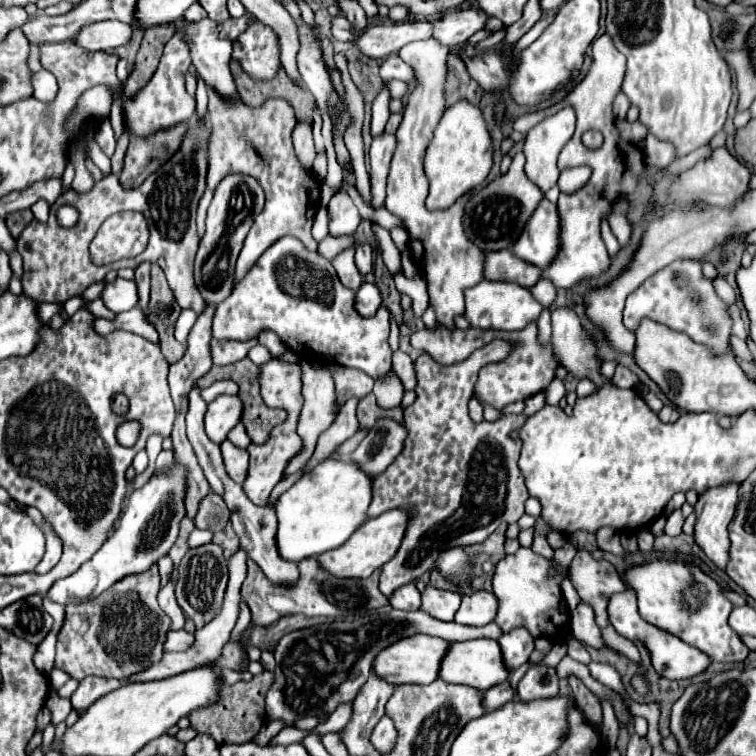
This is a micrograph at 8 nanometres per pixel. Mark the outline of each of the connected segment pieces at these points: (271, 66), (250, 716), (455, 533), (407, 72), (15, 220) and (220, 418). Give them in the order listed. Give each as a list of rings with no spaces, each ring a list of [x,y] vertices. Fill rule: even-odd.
[[[252,21],[250,27],[234,41],[232,59],[240,61],[242,69],[246,73],[250,73],[250,77],[254,77],[254,79],[270,79],[270,77],[274,77],[278,67],[280,67],[280,47],[278,47],[278,39],[276,39],[274,31],[270,27],[260,25],[260,21]]]
[[[264,670],[248,682],[239,681],[233,685],[223,686],[220,689],[220,699],[214,705],[208,705],[206,709],[196,709],[194,713],[190,713],[190,725],[198,733],[210,733],[220,745],[252,741],[262,729],[262,723],[266,719],[264,699],[273,681],[274,673]]]
[[[494,339],[482,349],[474,351],[466,361],[460,365],[438,365],[428,355],[420,355],[414,361],[416,371],[416,401],[406,407],[404,411],[404,423],[406,423],[406,445],[402,453],[394,459],[394,463],[372,481],[372,501],[368,509],[368,517],[382,515],[390,509],[404,509],[410,511],[408,529],[402,539],[402,545],[398,547],[398,553],[382,565],[380,575],[380,591],[390,597],[398,587],[416,581],[426,571],[432,571],[436,565],[436,559],[442,551],[452,547],[466,547],[474,543],[482,543],[502,521],[516,523],[524,513],[524,503],[528,499],[528,491],[524,485],[524,477],[518,469],[518,457],[522,441],[512,437],[512,431],[526,421],[528,415],[534,415],[540,411],[544,403],[544,393],[536,393],[534,397],[526,399],[526,409],[520,415],[504,415],[502,421],[482,421],[474,423],[468,417],[468,401],[472,397],[472,389],[476,383],[478,369],[486,363],[496,363],[506,359],[514,351],[512,341]]]
[[[390,55],[382,61],[380,65],[380,77],[384,81],[390,79],[402,79],[402,81],[412,81],[414,79],[414,71],[410,69],[410,65],[406,65],[398,55]]]
[[[24,209],[24,211],[12,213],[10,217],[6,217],[6,227],[8,227],[10,235],[12,235],[14,239],[18,239],[20,233],[22,233],[22,229],[24,229],[32,219],[34,219],[32,211],[30,211],[30,209]]]
[[[222,395],[216,401],[212,401],[208,405],[206,411],[206,419],[204,419],[204,429],[206,435],[210,437],[210,441],[214,443],[222,443],[228,435],[228,431],[238,425],[242,415],[242,401],[234,395]]]

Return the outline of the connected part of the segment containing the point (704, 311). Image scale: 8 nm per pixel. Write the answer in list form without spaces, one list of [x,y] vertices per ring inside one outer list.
[[[674,261],[630,293],[624,307],[624,325],[632,331],[642,317],[650,317],[656,323],[664,323],[674,331],[686,333],[694,343],[706,345],[716,353],[726,353],[730,349],[732,317],[728,313],[728,305],[716,295],[714,279],[706,279],[702,275],[700,261]]]

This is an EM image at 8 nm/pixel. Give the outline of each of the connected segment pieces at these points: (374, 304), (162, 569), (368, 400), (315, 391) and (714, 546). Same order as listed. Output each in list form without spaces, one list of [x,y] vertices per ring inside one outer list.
[[[364,281],[356,291],[354,307],[358,309],[358,313],[362,313],[362,317],[372,317],[380,307],[380,291],[378,291],[378,287]]]
[[[168,556],[163,557],[157,562],[159,573],[161,576],[160,587],[164,587],[168,581],[169,575],[172,573],[174,566]]]
[[[374,393],[366,395],[364,399],[360,399],[358,409],[356,409],[356,415],[358,415],[358,421],[360,421],[360,429],[370,429],[374,425],[374,421],[378,421],[380,411],[384,411],[384,409],[380,409],[376,405]]]
[[[302,361],[302,381],[304,381],[304,385],[302,385],[302,393],[304,393],[304,407],[302,407],[302,413],[300,413],[300,421],[298,421],[298,435],[302,437],[302,441],[304,441],[304,449],[302,449],[302,453],[298,453],[292,461],[290,461],[290,465],[286,467],[286,475],[290,475],[290,473],[296,473],[306,461],[308,461],[308,457],[314,453],[314,445],[316,445],[316,439],[318,439],[318,435],[322,433],[322,431],[326,431],[330,425],[332,425],[332,421],[336,419],[336,415],[338,415],[338,405],[336,405],[336,391],[334,391],[334,379],[332,379],[332,375],[328,373],[328,371],[324,371],[324,369],[318,369],[318,371],[314,371],[312,369],[312,365],[308,363],[308,361]]]
[[[728,483],[722,487],[708,489],[698,497],[698,503],[694,507],[696,513],[696,525],[694,525],[694,541],[704,551],[704,555],[722,571],[726,571],[728,559],[730,559],[730,537],[728,537],[728,523],[734,517],[738,503],[738,485]]]

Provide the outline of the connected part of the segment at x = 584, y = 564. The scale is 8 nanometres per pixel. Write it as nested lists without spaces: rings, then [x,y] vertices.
[[[578,549],[570,563],[570,581],[580,599],[594,609],[596,625],[608,627],[608,601],[614,593],[626,589],[624,579],[608,561],[596,561],[586,549]]]

